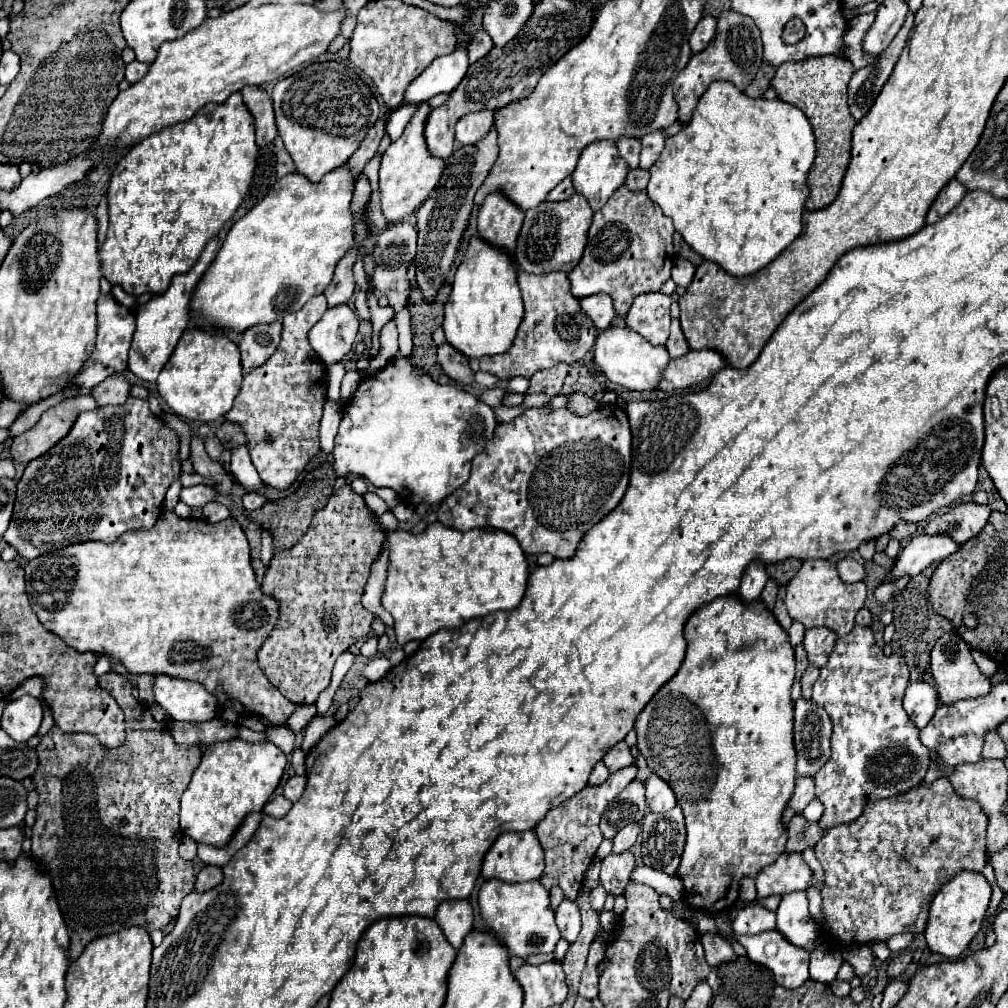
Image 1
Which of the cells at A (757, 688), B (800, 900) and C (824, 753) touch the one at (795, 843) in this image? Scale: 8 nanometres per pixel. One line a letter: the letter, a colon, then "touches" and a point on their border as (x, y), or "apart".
A: touches (786, 838)
B: apart
C: apart

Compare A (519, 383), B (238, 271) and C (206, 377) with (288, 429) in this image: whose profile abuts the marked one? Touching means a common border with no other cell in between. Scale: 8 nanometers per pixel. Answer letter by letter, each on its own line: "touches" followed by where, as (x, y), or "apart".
A: apart
B: touches (302, 306)
C: touches (236, 395)

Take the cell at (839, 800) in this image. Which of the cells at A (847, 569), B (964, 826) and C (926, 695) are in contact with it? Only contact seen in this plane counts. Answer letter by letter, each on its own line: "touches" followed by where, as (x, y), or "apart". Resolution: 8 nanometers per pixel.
A: apart
B: touches (866, 804)
C: touches (906, 711)

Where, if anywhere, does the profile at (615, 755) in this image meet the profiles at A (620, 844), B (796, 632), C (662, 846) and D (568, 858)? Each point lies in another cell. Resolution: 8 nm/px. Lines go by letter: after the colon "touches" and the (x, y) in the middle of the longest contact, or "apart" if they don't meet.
A: apart
B: apart
C: apart
D: touches (622, 767)

